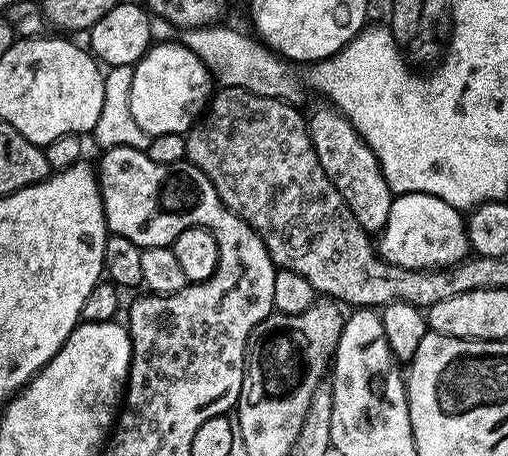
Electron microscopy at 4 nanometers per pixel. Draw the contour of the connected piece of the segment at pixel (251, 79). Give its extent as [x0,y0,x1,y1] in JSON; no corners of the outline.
[179,26,293,99]

